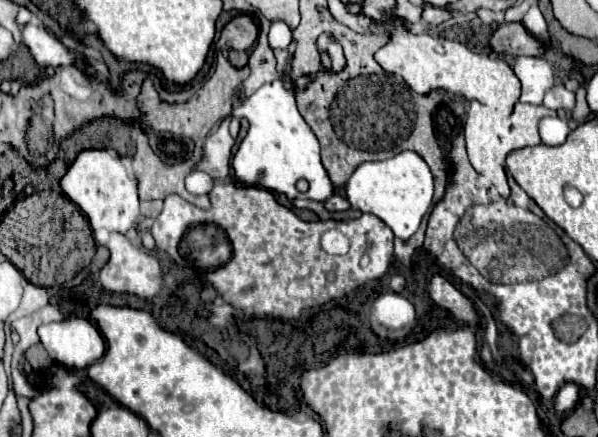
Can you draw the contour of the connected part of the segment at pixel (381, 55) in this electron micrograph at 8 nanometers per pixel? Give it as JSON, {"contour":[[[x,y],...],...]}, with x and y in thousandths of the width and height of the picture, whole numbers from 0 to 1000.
{"contour":[[[671,50],[661,55],[651,101],[627,119],[627,137],[644,165],[671,174],[691,211],[707,220],[721,206],[747,206],[781,229],[824,243],[848,265],[858,256],[858,243],[871,220],[871,188],[844,133],[794,124],[764,92],[724,87],[717,78],[691,82],[671,59]]]}

